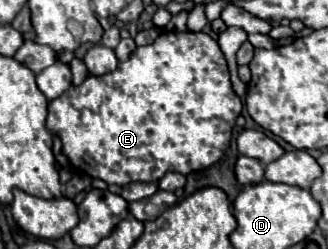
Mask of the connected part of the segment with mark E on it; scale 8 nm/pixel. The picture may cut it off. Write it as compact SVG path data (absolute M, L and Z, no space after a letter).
M162 31L154 43L144 45L144 47L136 47L126 61L120 61L118 63L118 69L116 71L106 73L106 75L100 75L100 77L88 75L82 81L82 85L78 85L78 87L70 85L70 89L64 91L64 95L60 95L60 99L50 101L48 103L46 129L52 135L58 135L60 137L60 141L62 141L62 153L68 157L68 163L72 165L72 169L76 173L88 175L92 179L102 179L108 185L120 185L122 187L122 185L128 185L128 183L134 183L134 181L140 181L140 183L158 183L168 171L176 171L176 173L188 175L188 173L194 173L194 171L202 171L202 169L212 167L228 151L228 141L230 141L230 135L232 135L232 127L234 127L240 111L242 111L242 101L234 93L234 89L232 89L228 63L226 63L226 57L224 57L218 41L214 41L204 31L200 31L200 33L192 33L192 31L184 31L184 33L178 33L178 31Z

